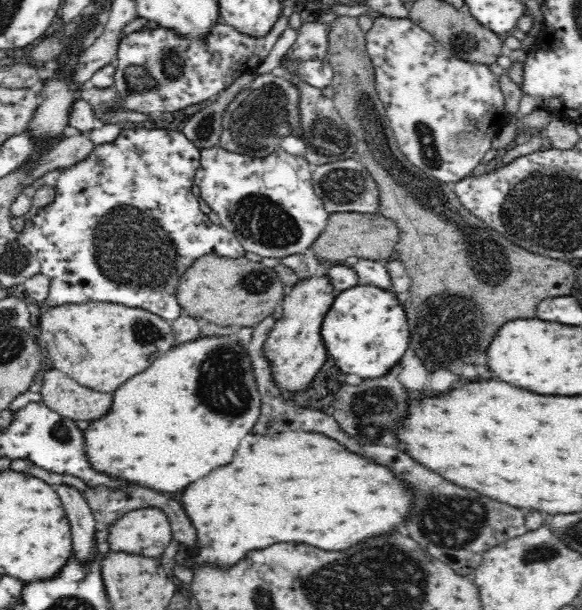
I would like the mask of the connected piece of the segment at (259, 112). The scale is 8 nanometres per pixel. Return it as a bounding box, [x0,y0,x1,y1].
[221,74,305,158]

